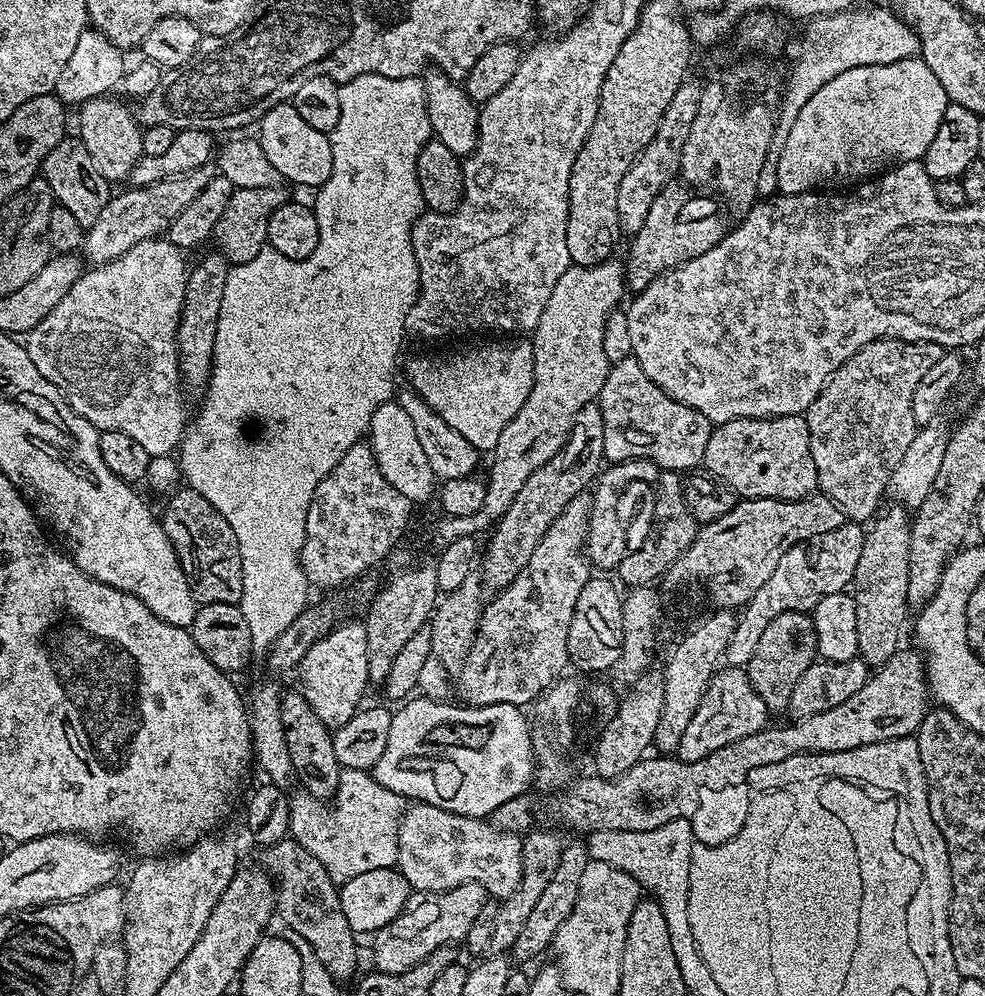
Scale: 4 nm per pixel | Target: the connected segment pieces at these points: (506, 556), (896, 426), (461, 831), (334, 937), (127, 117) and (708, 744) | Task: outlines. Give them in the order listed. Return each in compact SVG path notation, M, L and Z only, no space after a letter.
M593 402L578 410L578 418L574 418L572 433L562 450L558 450L558 454L554 454L550 462L538 466L538 470L534 470L534 474L526 478L526 486L518 490L518 498L510 502L510 510L506 510L506 514L502 514L502 518L491 529L487 537L488 549L485 552L483 549L482 559L478 564L479 583L484 583L489 588L489 593L503 591L510 586L510 582L514 582L514 578L518 578L522 566L530 562L530 554L538 550L538 542L542 542L550 526L554 526L554 522L566 510L566 506L570 506L572 499L581 495L585 491L584 487L588 483L589 487L599 477L604 463L602 410L599 403Z
M875 340L858 350L831 378L808 407L806 419L810 434L810 454L814 454L814 470L819 491L838 506L845 518L852 522L868 522L881 509L880 499L886 496L888 483L892 481L902 454L914 442L917 430L914 418L914 390L922 377L942 358L945 349L938 344L921 340Z
M419 802L413 803L411 807L405 811L404 816L400 822L400 832L398 836L398 846L400 847L400 857L398 863L398 871L406 879L408 879L409 886L412 890L417 892L445 892L446 890L456 889L458 886L468 884L481 885L488 894L496 900L505 900L511 897L516 892L517 886L520 884L520 879L524 873L524 845L519 835L499 831L487 819L483 817L474 816L459 816L453 812L442 810L438 806L430 806L429 804L422 804Z
M295 842L279 845L276 860L280 863L280 876L284 885L278 888L278 916L284 919L284 928L300 934L313 948L314 954L335 978L352 976L358 972L356 952L357 933L352 932L347 914L340 909L338 885L318 858L304 851Z
M99 96L90 102L79 105L78 111L78 138L86 146L90 158L98 172L109 182L116 184L118 180L126 180L132 173L137 161L143 156L143 131L131 112L113 98Z
M740 666L725 669L717 671L709 681L694 718L690 718L690 726L686 726L686 734L682 734L678 756L684 762L698 762L714 754L714 750L722 750L722 746L730 746L730 742L762 730L769 721L768 707L750 686L745 669Z

